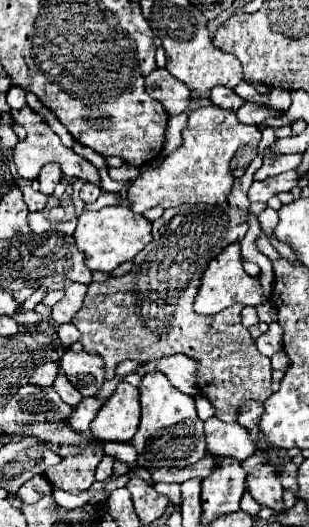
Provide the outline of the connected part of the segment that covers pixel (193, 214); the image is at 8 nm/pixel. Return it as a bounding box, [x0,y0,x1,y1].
[74,155,272,421]

